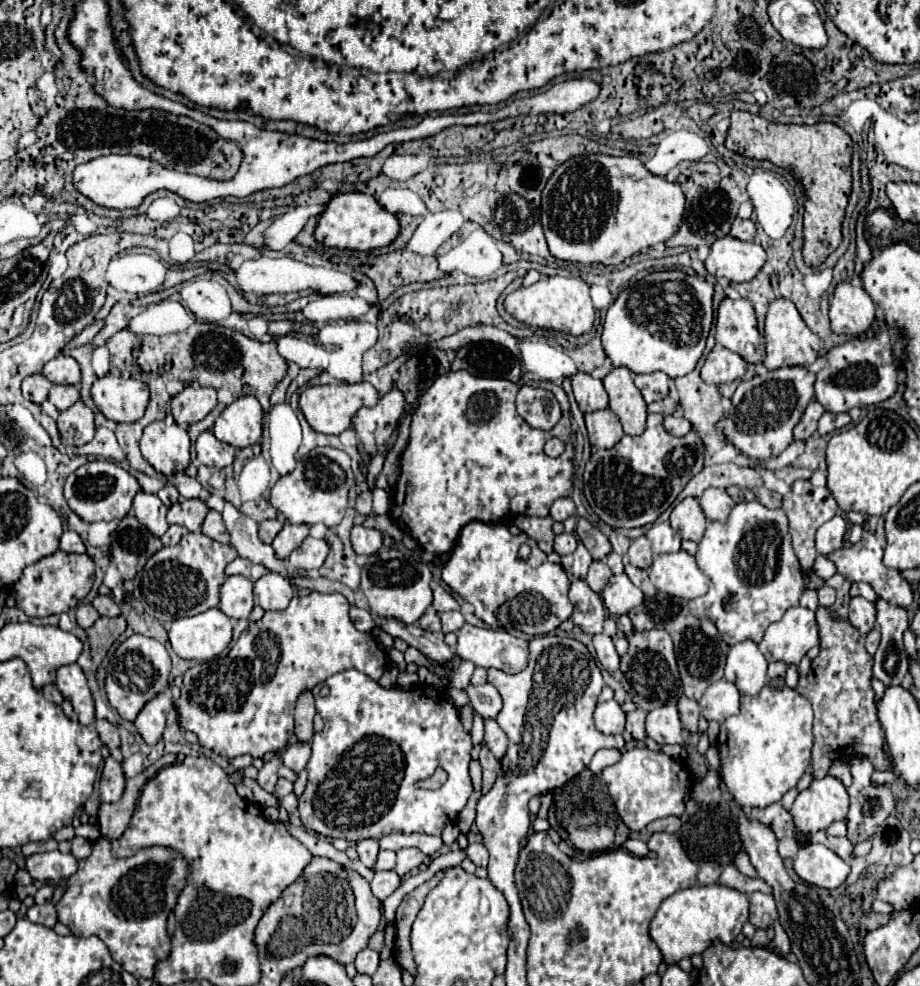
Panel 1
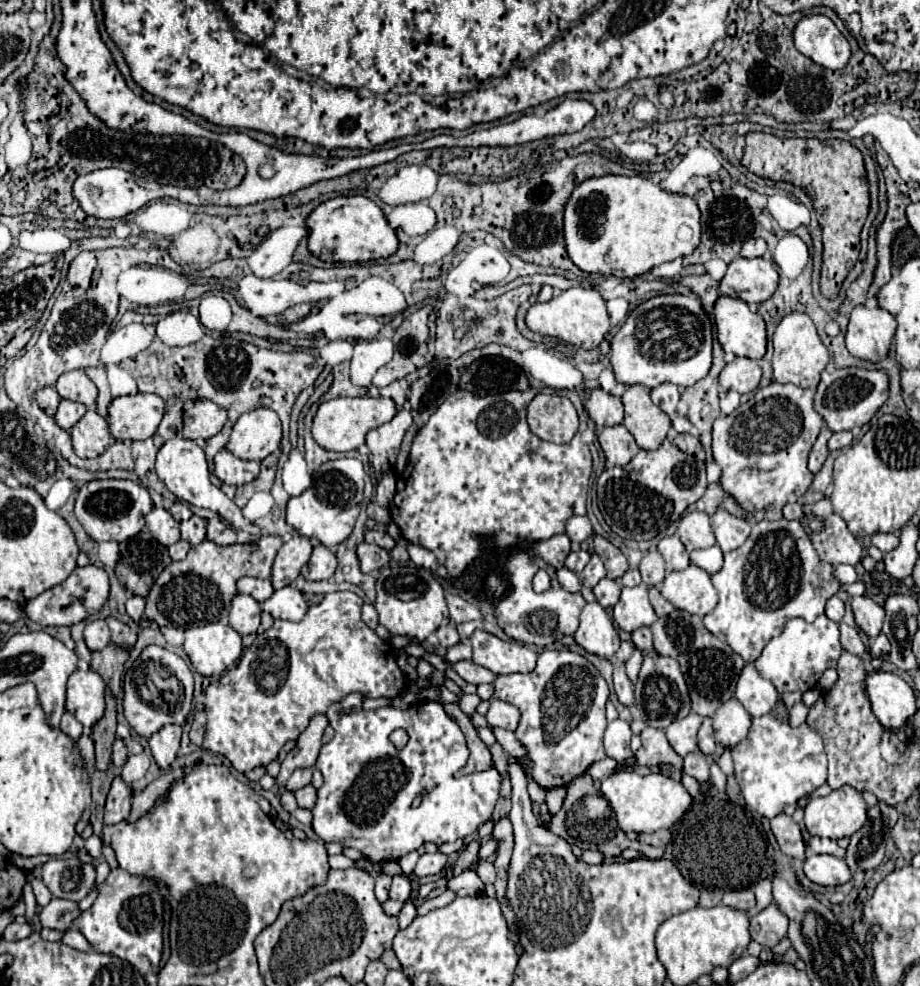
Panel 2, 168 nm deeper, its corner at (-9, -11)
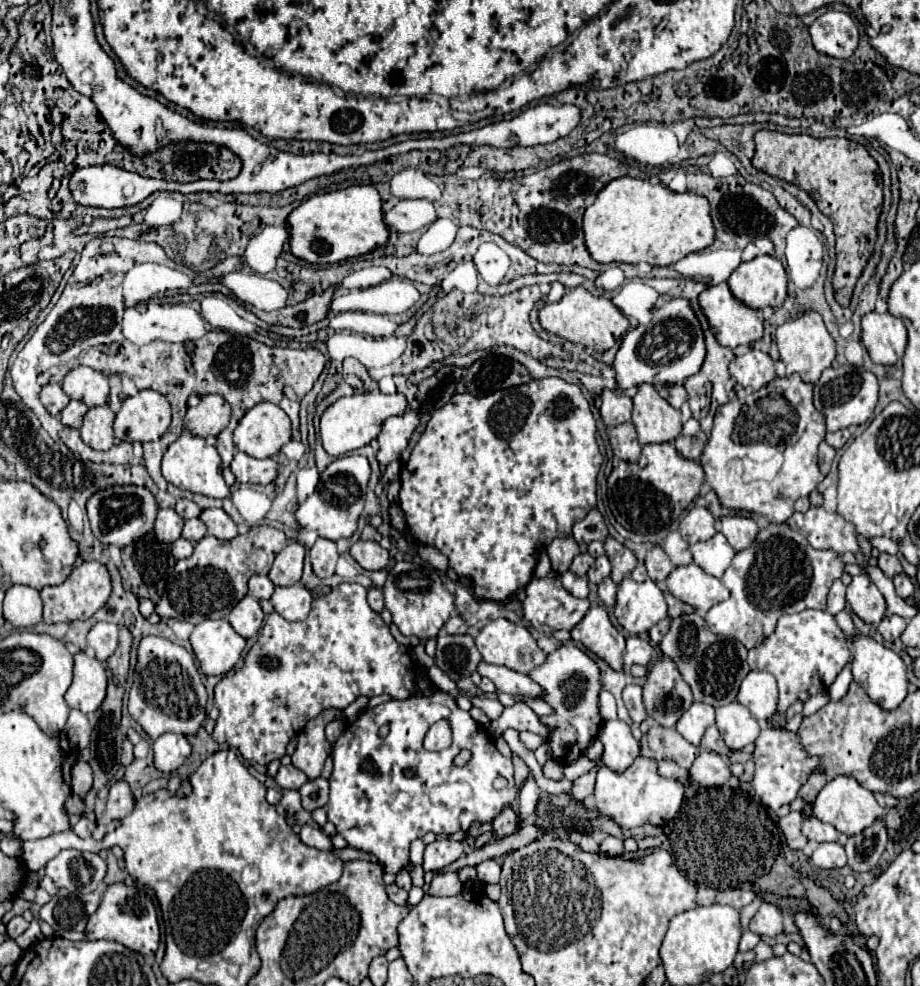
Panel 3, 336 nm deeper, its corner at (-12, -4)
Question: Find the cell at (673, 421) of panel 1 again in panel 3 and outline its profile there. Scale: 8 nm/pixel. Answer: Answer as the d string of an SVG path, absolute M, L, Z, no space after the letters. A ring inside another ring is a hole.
M678 436L674 440L674 446L680 452L680 456L684 456L688 460L698 460L702 454L702 448L704 448L702 440L694 438L694 436Z

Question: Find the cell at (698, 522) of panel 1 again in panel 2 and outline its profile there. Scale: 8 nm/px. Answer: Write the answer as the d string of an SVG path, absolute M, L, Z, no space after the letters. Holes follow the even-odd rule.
M693 511L679 519L677 535L685 549L691 553L693 549L705 549L715 545L715 535L711 531L711 521L707 513Z

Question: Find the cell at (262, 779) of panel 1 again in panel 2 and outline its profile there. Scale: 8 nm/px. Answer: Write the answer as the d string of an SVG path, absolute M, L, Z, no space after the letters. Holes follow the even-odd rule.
M315 715L309 723L309 727L299 735L297 739L297 747L293 751L289 751L289 755L281 761L281 771L275 779L275 785L279 789L285 787L289 775L299 769L299 767L313 767L315 761L317 761L317 755L319 755L319 749L321 749L321 735L323 735L323 729L327 727L327 719L325 715Z

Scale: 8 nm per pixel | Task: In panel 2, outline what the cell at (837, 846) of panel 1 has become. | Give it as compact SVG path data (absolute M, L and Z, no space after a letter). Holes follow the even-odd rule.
M813 837L809 841L809 849L813 853L829 853L829 855L835 855L839 859L845 859L845 849L841 849L835 841L831 839L819 839L819 837Z

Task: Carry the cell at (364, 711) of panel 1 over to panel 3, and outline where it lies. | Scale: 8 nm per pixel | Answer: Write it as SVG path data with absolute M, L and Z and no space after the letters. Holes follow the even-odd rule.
M442 690L432 692L430 696L410 696L406 700L388 700L376 708L364 710L356 722L346 726L344 734L332 746L332 760L334 770L330 776L330 800L324 806L328 820L336 826L338 834L342 834L350 848L370 852L378 858L386 874L398 874L408 864L408 848L410 842L422 838L426 832L434 834L454 834L458 830L466 832L474 822L492 822L512 800L518 796L518 788L514 786L514 768L512 760L504 758L494 744L494 738L464 710L460 710L454 700L444 694ZM450 718L454 742L448 750L442 752L428 752L422 746L422 740L428 728L442 720ZM382 724L390 724L390 732L386 738L378 736L378 728ZM468 748L472 758L466 766L456 768L452 764L454 756ZM498 776L508 778L508 786L496 790L492 782Z

